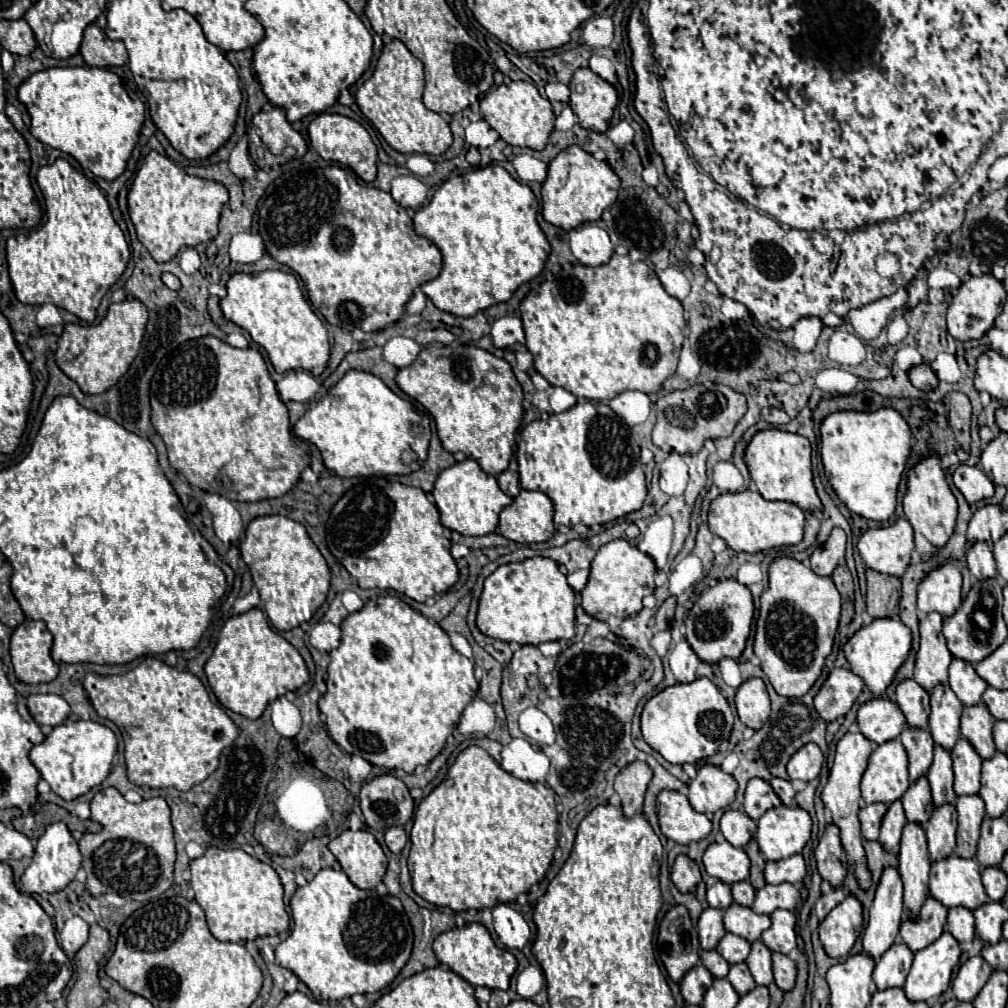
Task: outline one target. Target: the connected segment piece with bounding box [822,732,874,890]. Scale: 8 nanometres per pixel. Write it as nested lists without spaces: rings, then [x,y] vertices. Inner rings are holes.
[[[848,732],[836,746],[834,766],[830,770],[828,784],[822,790],[824,808],[832,812],[832,822],[840,828],[840,840],[842,840],[842,848],[846,852],[846,864],[854,870],[854,876],[856,876],[860,890],[868,890],[872,886],[872,872],[866,864],[866,852],[864,852],[864,846],[862,846],[862,834],[860,834],[860,822],[858,822],[860,780],[862,780],[862,774],[868,766],[868,758],[870,758],[872,750],[874,750],[872,742],[866,740],[860,732],[856,732],[856,734]]]

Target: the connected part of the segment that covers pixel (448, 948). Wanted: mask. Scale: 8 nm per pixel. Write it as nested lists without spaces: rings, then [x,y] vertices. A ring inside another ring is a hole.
[[[468,924],[464,928],[452,928],[452,930],[442,932],[434,940],[434,954],[442,964],[446,964],[458,976],[468,980],[472,986],[486,986],[492,990],[494,988],[508,990],[510,978],[518,966],[512,952],[502,950],[494,944],[494,940],[484,924]]]

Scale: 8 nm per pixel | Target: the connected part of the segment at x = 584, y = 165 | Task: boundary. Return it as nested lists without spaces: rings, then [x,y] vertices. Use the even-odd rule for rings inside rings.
[[[570,146],[548,166],[548,178],[542,184],[542,216],[546,222],[562,230],[572,230],[584,222],[600,220],[602,212],[616,202],[618,188],[620,180],[606,162],[596,160],[580,146]]]

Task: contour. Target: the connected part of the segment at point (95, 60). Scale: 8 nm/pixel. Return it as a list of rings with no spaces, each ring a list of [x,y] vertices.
[[[90,24],[84,30],[84,40],[80,46],[80,54],[88,66],[122,66],[128,60],[128,52],[122,40],[110,40],[104,30],[96,24]]]

